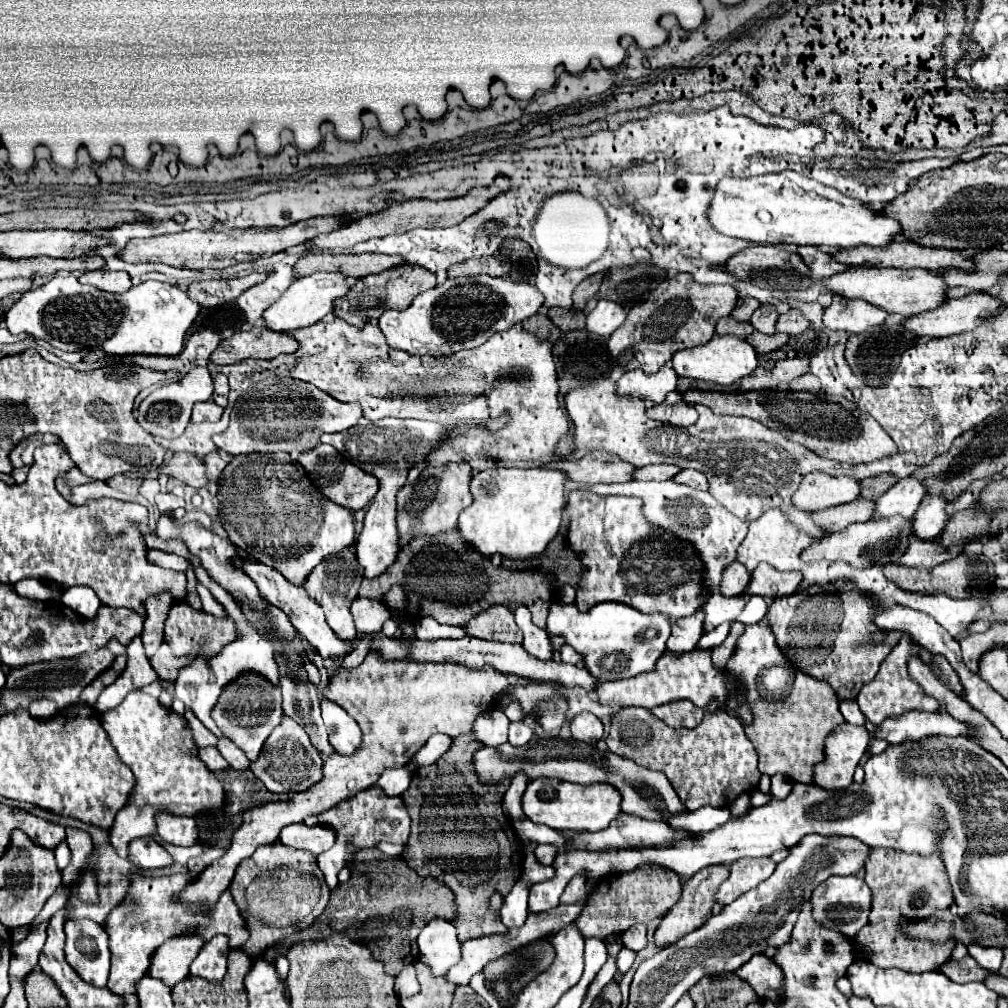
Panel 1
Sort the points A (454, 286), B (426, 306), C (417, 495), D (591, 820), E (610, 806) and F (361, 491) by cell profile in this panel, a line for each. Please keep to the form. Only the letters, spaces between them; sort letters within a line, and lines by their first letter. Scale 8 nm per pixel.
A B
C
D E
F

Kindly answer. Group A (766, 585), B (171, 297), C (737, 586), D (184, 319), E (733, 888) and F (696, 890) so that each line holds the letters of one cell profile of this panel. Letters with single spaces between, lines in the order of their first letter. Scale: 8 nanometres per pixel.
A
B D
C
E
F

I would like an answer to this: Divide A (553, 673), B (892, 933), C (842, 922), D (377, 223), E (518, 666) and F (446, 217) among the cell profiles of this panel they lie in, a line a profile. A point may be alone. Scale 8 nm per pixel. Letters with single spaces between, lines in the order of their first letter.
A E
B
C
D F

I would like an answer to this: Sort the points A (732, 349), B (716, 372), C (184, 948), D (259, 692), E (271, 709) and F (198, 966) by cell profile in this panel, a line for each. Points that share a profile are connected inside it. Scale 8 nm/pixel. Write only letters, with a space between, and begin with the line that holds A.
A B
C
D E
F

